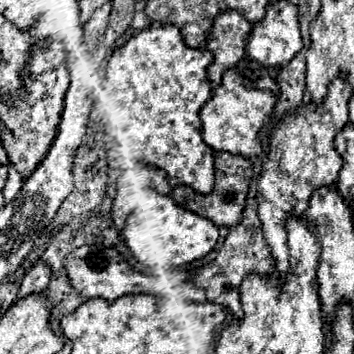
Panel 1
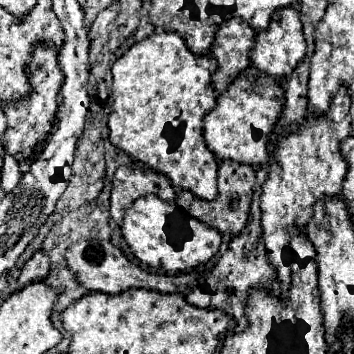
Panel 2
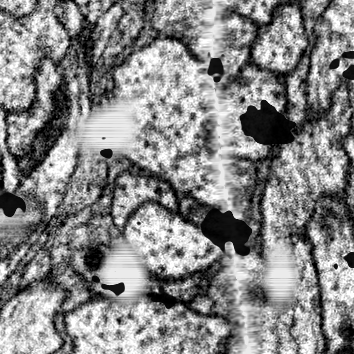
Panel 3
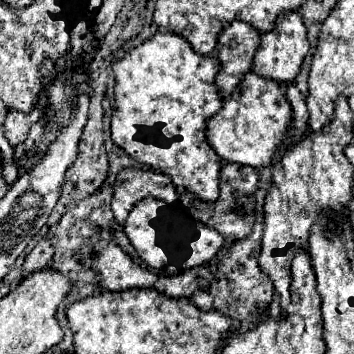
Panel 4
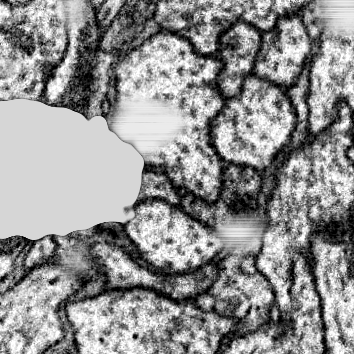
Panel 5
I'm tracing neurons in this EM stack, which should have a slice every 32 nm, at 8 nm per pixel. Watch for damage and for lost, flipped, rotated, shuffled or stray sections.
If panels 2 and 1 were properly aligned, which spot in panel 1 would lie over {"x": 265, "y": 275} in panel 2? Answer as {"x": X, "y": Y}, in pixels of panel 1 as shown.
{"x": 262, "y": 269}

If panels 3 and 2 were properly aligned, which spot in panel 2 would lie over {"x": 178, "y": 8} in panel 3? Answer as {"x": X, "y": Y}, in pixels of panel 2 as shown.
{"x": 177, "y": 2}

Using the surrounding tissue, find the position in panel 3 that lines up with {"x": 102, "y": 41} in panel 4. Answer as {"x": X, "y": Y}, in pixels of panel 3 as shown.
{"x": 102, "y": 47}

